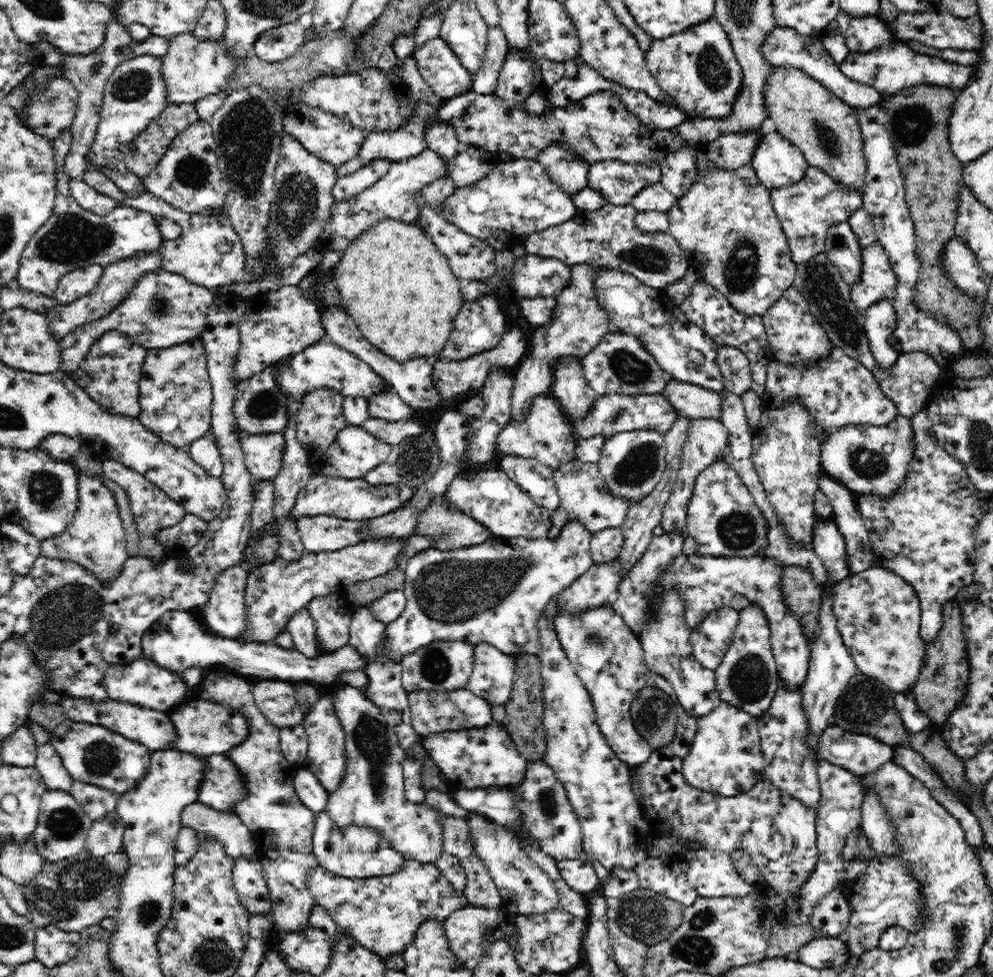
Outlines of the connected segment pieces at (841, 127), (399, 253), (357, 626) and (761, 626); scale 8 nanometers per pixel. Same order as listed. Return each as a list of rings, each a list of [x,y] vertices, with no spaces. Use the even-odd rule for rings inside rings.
[[[787,65],[769,69],[763,93],[767,118],[774,120],[777,132],[804,153],[808,166],[821,168],[837,181],[863,192],[867,164],[859,120],[851,105],[803,69]]]
[[[387,217],[376,221],[352,241],[342,253],[340,264],[334,268],[333,283],[341,297],[342,308],[352,316],[354,324],[380,351],[397,361],[413,357],[434,358],[446,344],[464,298],[459,279],[452,273],[448,258],[440,253],[435,242],[416,222]]]
[[[368,606],[352,607],[348,645],[356,647],[360,653],[376,654],[381,648],[381,636],[386,625],[374,617]]]
[[[750,604],[739,611],[739,623],[734,638],[715,669],[716,690],[722,702],[749,712],[753,718],[766,715],[772,699],[782,689],[782,678],[772,654],[771,623],[762,605]]]

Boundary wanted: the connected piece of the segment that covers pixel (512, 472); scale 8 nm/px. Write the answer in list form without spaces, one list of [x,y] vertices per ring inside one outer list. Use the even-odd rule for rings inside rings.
[[[499,455],[498,468],[520,485],[520,489],[537,505],[549,508],[551,511],[560,507],[560,497],[550,467],[544,466],[535,458]]]

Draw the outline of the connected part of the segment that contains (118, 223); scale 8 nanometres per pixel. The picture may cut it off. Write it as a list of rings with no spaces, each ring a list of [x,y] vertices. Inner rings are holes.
[[[70,127],[53,138],[51,143],[56,163],[57,193],[54,212],[44,226],[38,228],[36,235],[23,251],[17,273],[18,285],[15,286],[22,291],[40,292],[52,298],[56,284],[68,272],[84,269],[92,264],[108,267],[110,264],[121,263],[141,255],[150,255],[160,251],[165,240],[160,233],[156,216],[144,209],[119,204],[107,215],[100,215],[80,207],[71,195],[71,188],[68,187],[71,178],[63,168],[64,158],[72,146]]]

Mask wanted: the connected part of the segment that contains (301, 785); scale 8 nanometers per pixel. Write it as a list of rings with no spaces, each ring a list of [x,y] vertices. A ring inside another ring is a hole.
[[[302,765],[298,768],[294,778],[296,795],[300,801],[315,813],[324,811],[328,805],[330,794],[321,784],[314,770]]]

